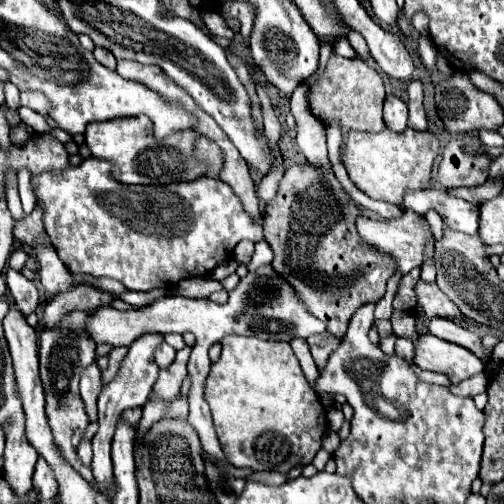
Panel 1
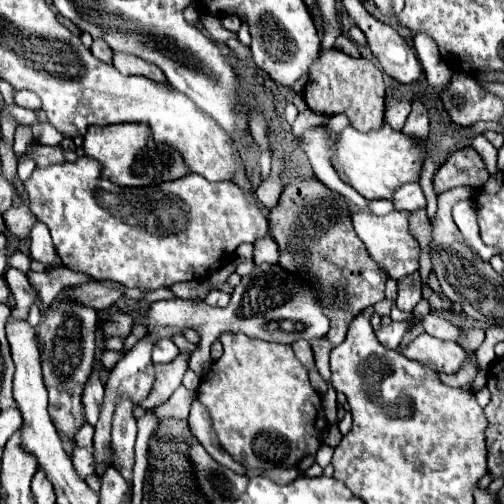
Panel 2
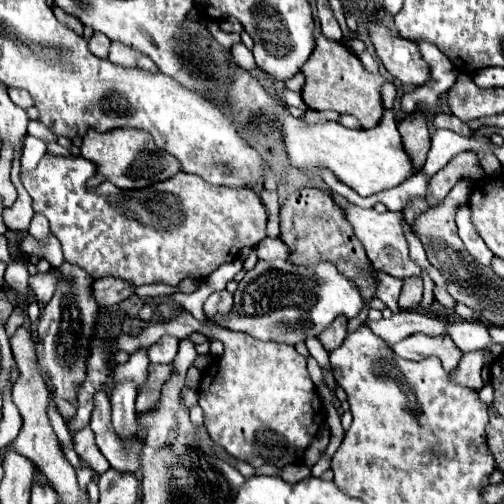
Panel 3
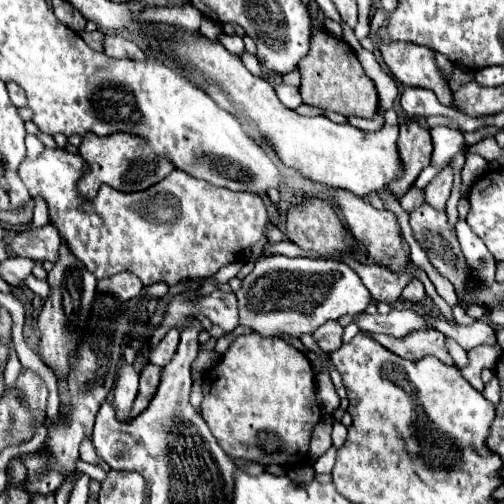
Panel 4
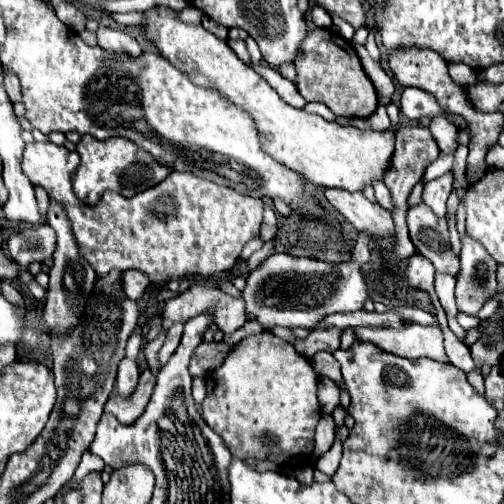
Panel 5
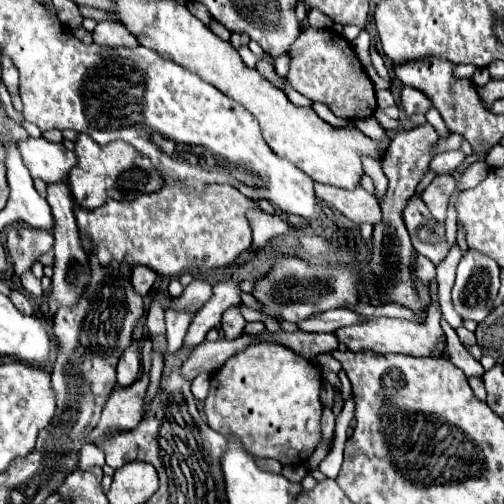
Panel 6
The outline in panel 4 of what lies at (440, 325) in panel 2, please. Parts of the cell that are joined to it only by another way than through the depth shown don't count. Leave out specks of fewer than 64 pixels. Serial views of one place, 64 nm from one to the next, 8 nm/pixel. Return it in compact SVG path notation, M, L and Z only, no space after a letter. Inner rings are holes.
M392 308L388 314L366 314L360 316L342 316L338 324L358 324L360 330L366 332L384 332L392 336L406 336L412 330L418 328L430 328L414 310L396 310Z

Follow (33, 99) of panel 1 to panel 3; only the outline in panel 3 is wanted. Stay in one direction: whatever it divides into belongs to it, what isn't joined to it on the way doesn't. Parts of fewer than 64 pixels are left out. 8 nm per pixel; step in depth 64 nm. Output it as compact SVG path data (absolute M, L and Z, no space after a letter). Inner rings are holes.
M8 88L8 96L10 100L20 106L20 108L30 108L32 106L32 98L26 90L18 90L18 88Z

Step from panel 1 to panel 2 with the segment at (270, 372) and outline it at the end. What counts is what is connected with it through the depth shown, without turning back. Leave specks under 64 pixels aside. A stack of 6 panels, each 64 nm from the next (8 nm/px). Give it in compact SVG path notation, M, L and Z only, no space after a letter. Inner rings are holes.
M224 332L220 336L220 342L224 346L224 354L220 356L220 360L216 360L208 372L208 376L202 378L202 384L198 388L198 394L200 394L200 402L208 408L210 412L210 418L212 418L212 428L222 444L222 448L240 464L244 464L246 468L282 468L282 466L296 466L304 456L308 454L316 454L318 446L322 444L322 432L324 428L328 426L326 422L326 416L324 416L324 410L322 410L322 402L320 402L320 394L310 386L310 380L308 380L308 372L306 368L302 366L302 362L296 358L292 346L286 346L286 344L274 344L274 342L264 342L264 340L256 340L256 338L248 338L244 334L234 334L234 332Z

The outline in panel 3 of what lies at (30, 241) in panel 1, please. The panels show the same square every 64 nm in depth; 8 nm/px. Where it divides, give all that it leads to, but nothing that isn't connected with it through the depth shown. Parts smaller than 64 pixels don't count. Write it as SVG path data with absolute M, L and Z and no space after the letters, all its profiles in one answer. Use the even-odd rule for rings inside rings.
M22 152L14 155L12 161L12 184L16 186L18 190L18 200L14 202L14 206L6 208L4 210L4 224L10 228L10 230L16 230L16 232L26 232L28 226L30 226L30 220L34 216L34 210L32 210L32 198L26 194L22 182L20 182L20 157Z

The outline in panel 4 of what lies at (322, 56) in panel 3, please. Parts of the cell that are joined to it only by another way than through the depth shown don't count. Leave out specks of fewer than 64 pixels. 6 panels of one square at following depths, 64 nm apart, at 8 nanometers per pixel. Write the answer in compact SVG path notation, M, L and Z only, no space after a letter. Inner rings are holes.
M318 30L310 38L310 50L300 60L298 70L302 74L300 94L304 104L320 106L324 110L340 112L342 116L372 118L378 110L378 94L374 82L364 74L354 50L326 30Z

